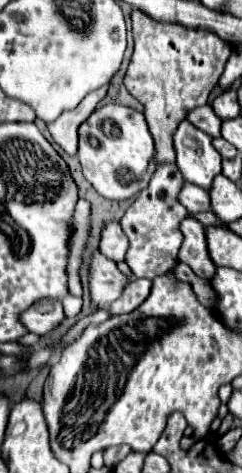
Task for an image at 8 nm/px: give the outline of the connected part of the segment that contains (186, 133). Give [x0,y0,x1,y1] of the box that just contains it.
[174,119,222,189]

